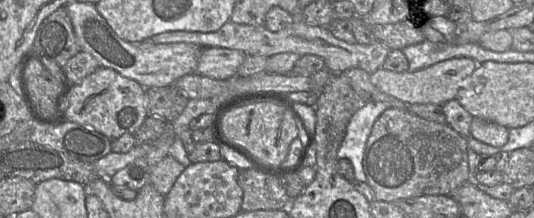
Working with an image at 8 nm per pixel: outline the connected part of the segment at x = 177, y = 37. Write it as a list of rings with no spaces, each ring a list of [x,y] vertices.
[[[295,19],[292,24],[277,32],[268,30],[264,25],[238,24],[230,20],[215,32],[171,31],[154,35],[150,38],[150,41],[154,44],[190,43],[205,48],[228,48],[240,50],[246,55],[265,57],[284,52],[291,52],[300,56],[312,54],[321,57],[325,62],[326,69],[332,74],[342,74],[350,68],[359,68],[372,74],[382,68],[390,51],[380,41],[370,45],[347,43],[336,38],[327,27],[311,26],[302,19]]]

